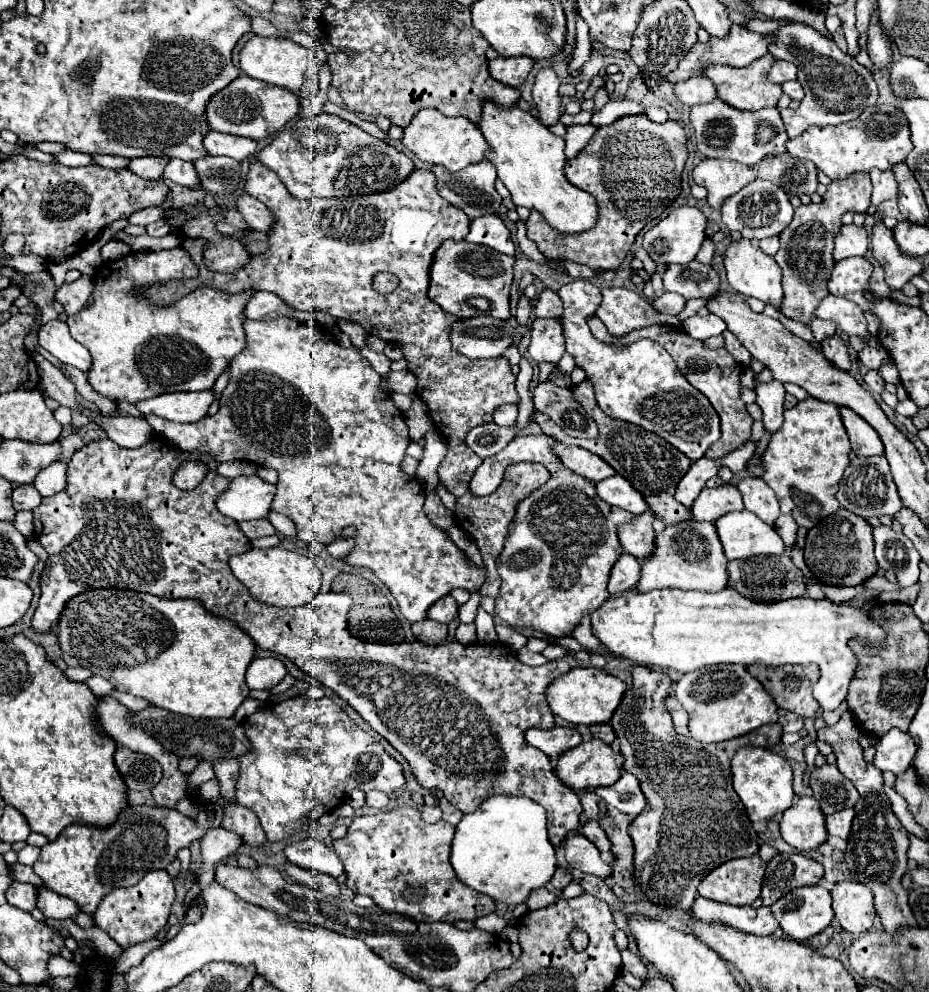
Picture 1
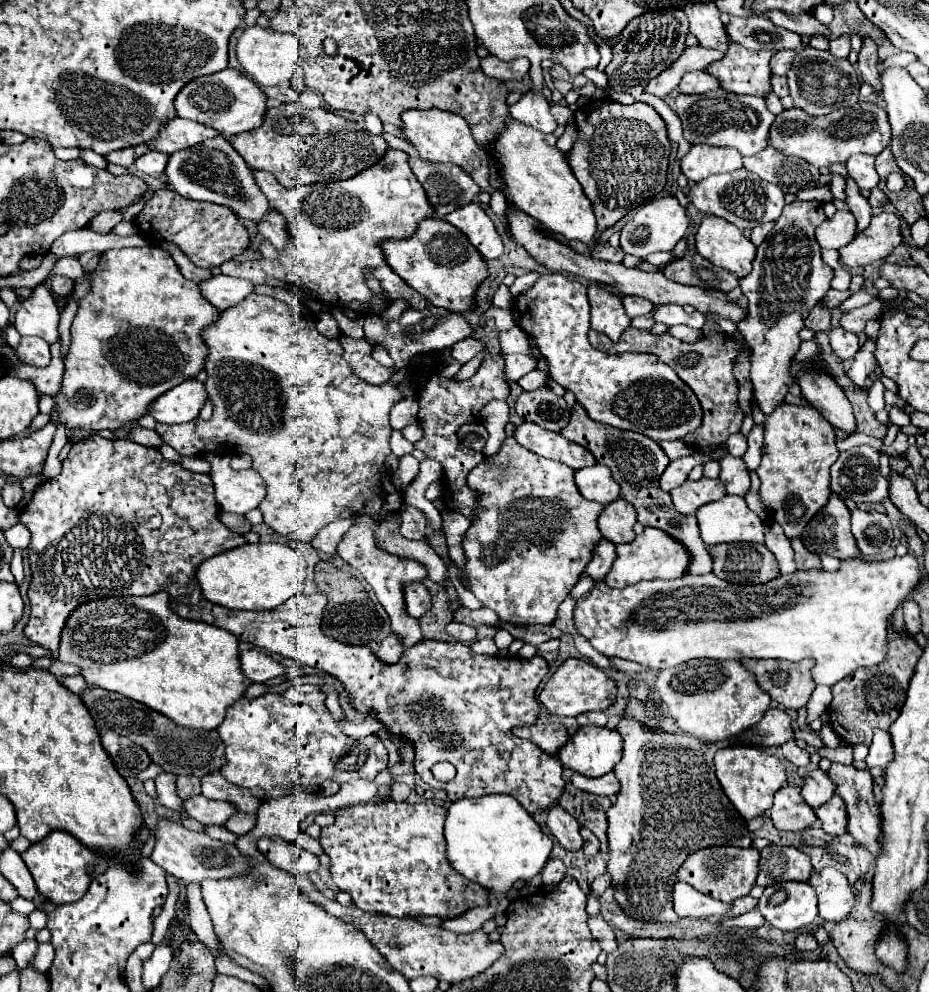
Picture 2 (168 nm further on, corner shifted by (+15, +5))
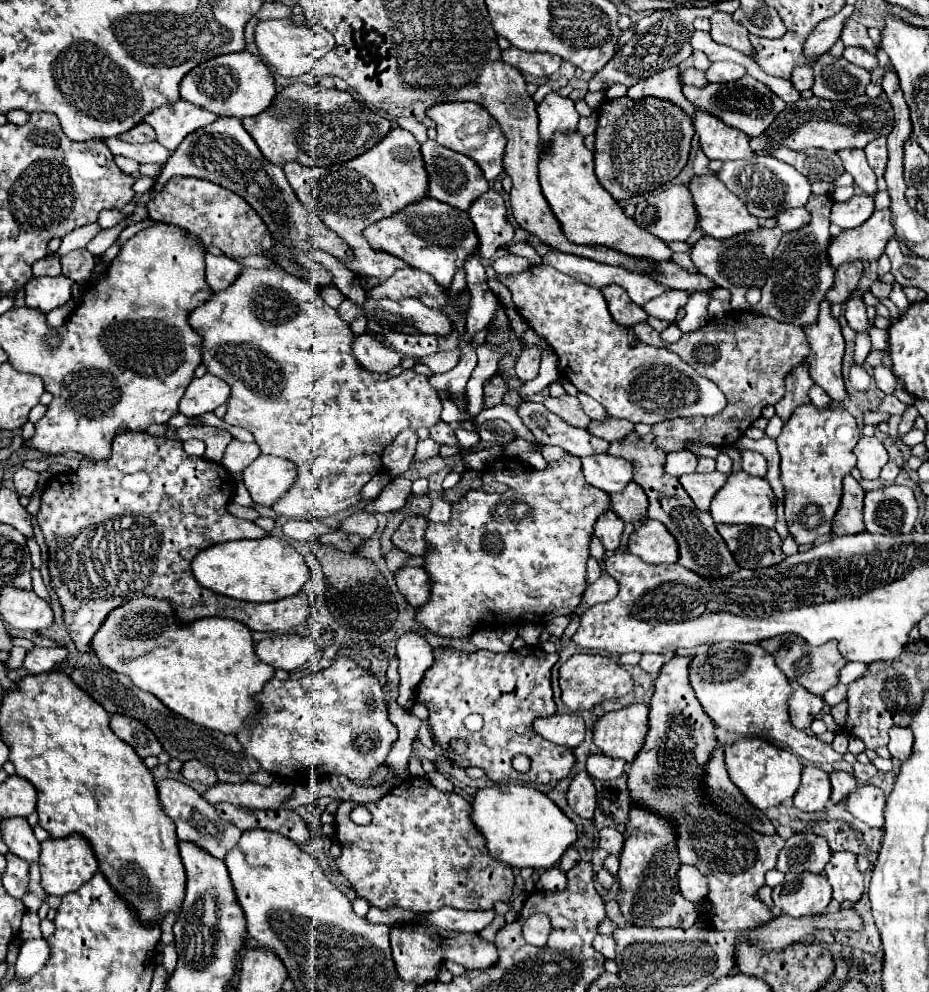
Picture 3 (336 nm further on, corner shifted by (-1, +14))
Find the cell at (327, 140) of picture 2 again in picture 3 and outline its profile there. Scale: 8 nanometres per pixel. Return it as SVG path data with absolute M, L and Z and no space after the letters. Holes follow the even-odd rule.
M290 84L278 90L268 110L264 110L258 116L242 118L242 124L246 132L256 140L264 158L280 166L292 160L304 166L330 166L336 162L346 162L362 154L362 150L370 150L374 142L384 138L384 134L388 134L388 128L392 128L384 116L376 114L366 104L356 102L348 92L342 92L336 88L322 88L316 84Z

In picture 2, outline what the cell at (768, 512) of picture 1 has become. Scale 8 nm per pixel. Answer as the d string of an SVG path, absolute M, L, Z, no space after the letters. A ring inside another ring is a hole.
M726 455L722 461L722 471L720 471L720 481L726 485L726 491L730 495L746 497L750 491L750 475L742 459Z

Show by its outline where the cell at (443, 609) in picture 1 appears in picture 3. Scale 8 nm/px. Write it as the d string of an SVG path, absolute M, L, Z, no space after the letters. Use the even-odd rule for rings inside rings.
M402 566L394 574L394 582L398 586L398 592L406 598L410 606L422 606L428 600L428 574L424 568L414 568L414 566Z

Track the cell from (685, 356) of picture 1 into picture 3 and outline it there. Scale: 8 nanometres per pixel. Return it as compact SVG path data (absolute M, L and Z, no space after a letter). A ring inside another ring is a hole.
M730 312L724 318L710 320L704 328L686 332L676 344L664 344L660 334L650 328L650 324L640 322L632 326L634 334L648 344L668 346L674 354L678 354L686 364L690 364L700 376L712 380L726 394L726 408L718 416L706 418L706 422L688 422L682 418L674 418L668 422L660 422L652 426L654 444L658 444L666 454L686 450L688 442L700 444L716 444L726 442L726 438L740 438L748 426L756 418L760 418L760 410L764 406L774 406L784 398L786 386L784 378L800 364L806 362L810 354L810 344L800 326L778 322L768 316L758 316L754 312Z

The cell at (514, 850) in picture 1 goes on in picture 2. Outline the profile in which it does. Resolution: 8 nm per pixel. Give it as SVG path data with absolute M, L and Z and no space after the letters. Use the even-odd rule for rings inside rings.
M484 795L450 803L444 837L450 867L468 881L502 895L506 895L516 881L536 877L552 851L550 837L542 833L540 825L510 795Z

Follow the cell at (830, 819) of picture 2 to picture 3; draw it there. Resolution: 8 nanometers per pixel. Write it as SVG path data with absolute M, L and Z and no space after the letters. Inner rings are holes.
M860 786L846 798L846 806L852 816L860 818L868 826L884 826L884 804L886 794L876 786Z

